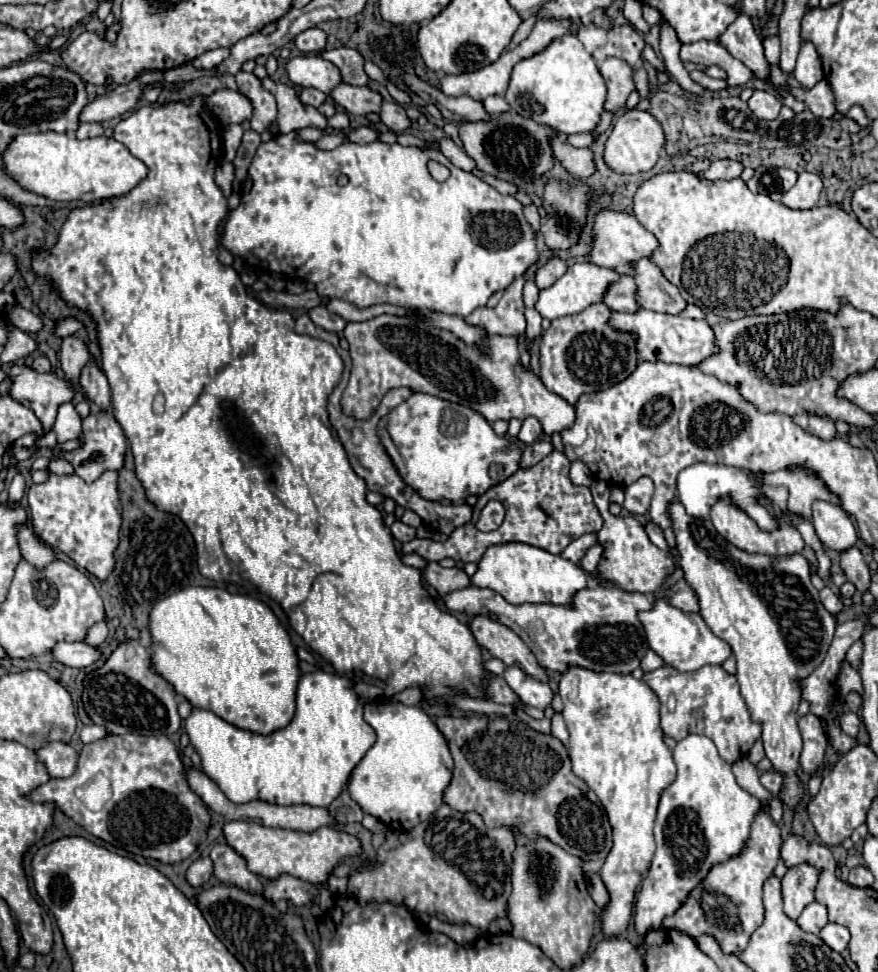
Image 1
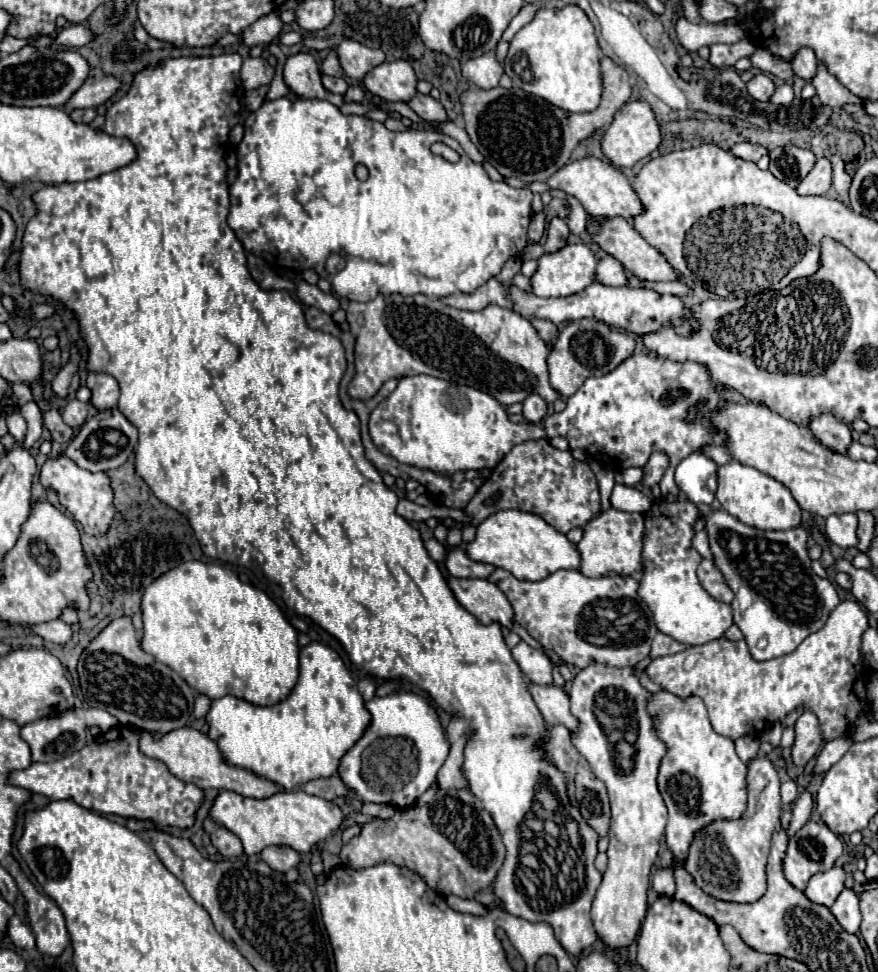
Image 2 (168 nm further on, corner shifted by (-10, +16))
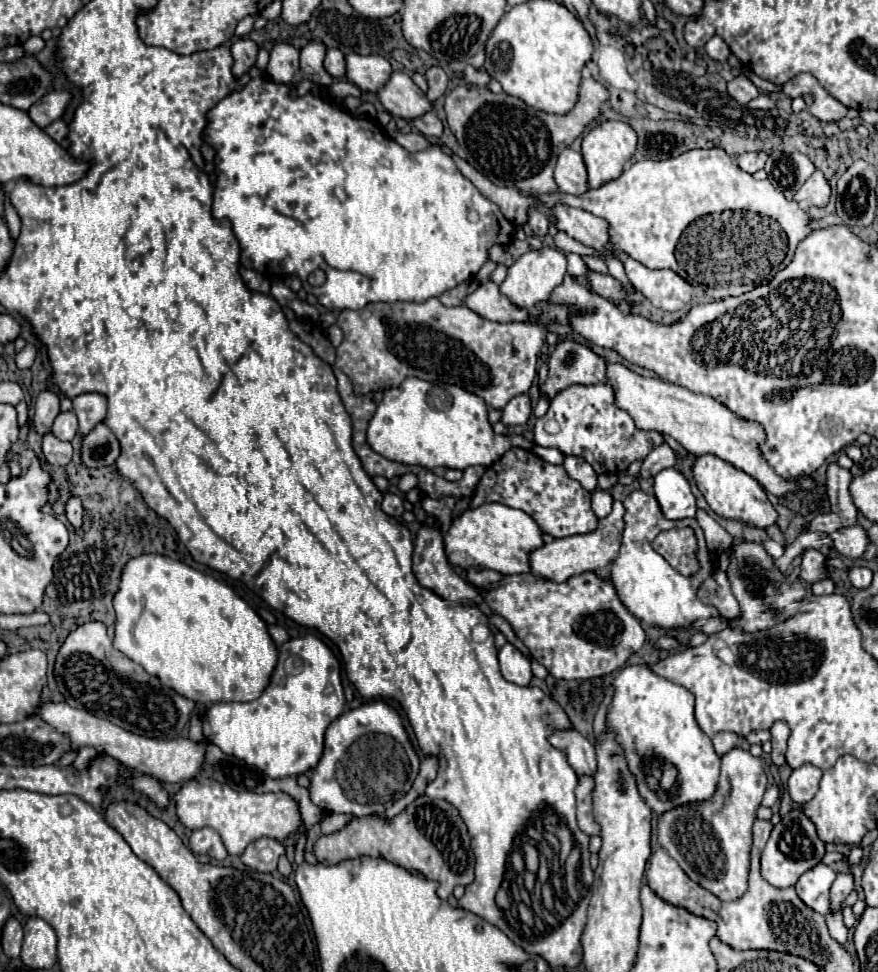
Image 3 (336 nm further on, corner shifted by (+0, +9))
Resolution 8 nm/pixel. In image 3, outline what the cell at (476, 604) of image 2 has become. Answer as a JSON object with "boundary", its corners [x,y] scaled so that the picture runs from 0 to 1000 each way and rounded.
{"boundary":[[[481,542],[476,546],[474,559],[472,559],[472,592],[478,598],[478,602],[483,602],[485,606],[492,606],[494,610],[499,610],[501,614],[506,614],[513,620],[522,620],[522,618],[535,618],[538,622],[542,622],[542,614],[547,612],[542,604],[538,604],[535,600],[531,600],[510,579],[508,569],[506,569],[506,557],[503,557],[503,548],[499,544],[487,544]]]}

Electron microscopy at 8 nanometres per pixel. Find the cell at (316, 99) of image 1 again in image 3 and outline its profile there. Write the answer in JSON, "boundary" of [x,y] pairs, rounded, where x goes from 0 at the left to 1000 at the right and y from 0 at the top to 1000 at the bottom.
{"boundary":[[[374,50],[371,52],[371,61],[369,61],[369,69],[376,75],[376,79],[380,79],[380,81],[392,79],[392,71],[394,71],[392,55],[385,52],[385,50]]]}

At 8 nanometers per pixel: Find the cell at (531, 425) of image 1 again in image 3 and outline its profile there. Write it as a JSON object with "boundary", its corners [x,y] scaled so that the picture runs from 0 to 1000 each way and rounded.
{"boundary":[[[590,406],[585,408],[574,421],[572,421],[572,435],[576,439],[585,439],[585,437],[597,437],[601,433],[601,429],[606,427],[606,419],[604,419],[604,410],[601,406]]]}

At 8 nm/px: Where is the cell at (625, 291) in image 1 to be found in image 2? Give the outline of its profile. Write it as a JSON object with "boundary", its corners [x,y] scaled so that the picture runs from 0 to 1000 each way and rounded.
{"boundary":[[[688,263],[681,267],[677,288],[681,288],[688,294],[708,294],[713,292],[713,280],[702,265]]]}

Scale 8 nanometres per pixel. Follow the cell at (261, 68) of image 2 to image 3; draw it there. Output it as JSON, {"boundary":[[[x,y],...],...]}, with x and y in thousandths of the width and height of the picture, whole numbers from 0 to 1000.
{"boundary":[[[269,40],[262,52],[264,52],[264,59],[267,59],[264,75],[267,75],[269,81],[273,81],[276,77],[280,77],[285,73],[285,69],[289,69],[294,46],[285,40]]]}

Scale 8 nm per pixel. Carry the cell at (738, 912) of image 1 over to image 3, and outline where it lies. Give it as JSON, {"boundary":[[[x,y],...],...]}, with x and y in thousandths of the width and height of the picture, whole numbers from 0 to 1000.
{"boundary":[[[843,769],[822,779],[815,818],[804,826],[786,826],[756,836],[749,845],[749,865],[777,896],[822,927],[843,925],[852,915],[856,849],[872,814],[866,781]]]}

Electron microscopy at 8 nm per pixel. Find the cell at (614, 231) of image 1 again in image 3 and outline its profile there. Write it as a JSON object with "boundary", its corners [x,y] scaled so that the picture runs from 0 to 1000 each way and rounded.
{"boundary":[[[649,151],[642,153],[633,168],[631,186],[633,186],[638,199],[649,199],[656,203],[667,199],[672,192],[670,192],[670,178],[667,178],[663,159],[651,155]]]}

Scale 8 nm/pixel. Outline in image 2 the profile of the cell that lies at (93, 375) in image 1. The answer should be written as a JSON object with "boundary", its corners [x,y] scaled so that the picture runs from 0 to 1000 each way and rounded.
{"boundary":[[[103,383],[98,397],[105,403],[105,418],[109,422],[123,422],[123,420],[132,420],[134,416],[134,407],[137,407],[137,399],[134,393],[123,387],[123,385],[114,385],[114,383]]]}

